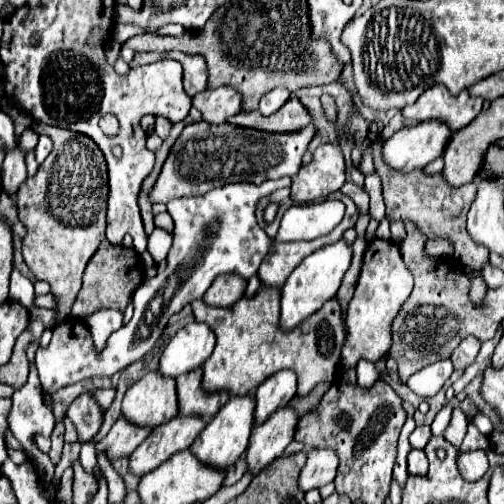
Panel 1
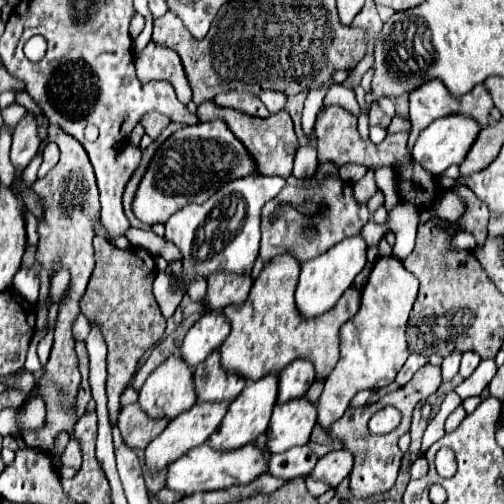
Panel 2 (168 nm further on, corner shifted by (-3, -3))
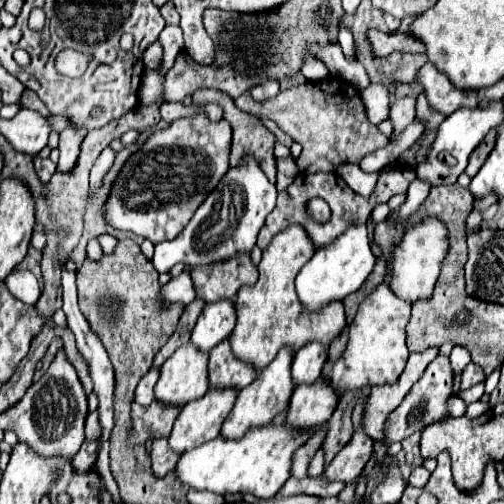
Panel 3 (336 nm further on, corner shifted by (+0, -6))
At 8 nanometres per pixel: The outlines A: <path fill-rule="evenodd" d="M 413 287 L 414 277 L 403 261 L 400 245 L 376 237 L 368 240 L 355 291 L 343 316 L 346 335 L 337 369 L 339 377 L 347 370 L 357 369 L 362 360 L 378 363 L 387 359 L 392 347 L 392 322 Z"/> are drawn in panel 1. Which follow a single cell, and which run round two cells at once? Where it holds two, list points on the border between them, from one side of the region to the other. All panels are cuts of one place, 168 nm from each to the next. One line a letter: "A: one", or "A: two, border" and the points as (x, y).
A: one

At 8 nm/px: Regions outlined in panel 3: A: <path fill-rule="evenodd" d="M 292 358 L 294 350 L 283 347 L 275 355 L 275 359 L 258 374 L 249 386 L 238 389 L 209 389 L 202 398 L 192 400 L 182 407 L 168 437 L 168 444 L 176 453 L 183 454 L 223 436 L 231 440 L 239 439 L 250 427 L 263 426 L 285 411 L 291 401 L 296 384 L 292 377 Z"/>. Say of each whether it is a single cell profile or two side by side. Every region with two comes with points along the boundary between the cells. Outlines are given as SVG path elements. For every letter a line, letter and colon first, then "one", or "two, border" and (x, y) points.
A: two, border (238, 390), (232, 407), (222, 421), (220, 435)

